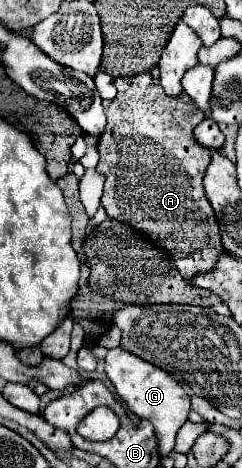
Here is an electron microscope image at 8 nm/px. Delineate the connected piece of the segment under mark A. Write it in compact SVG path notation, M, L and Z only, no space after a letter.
M149 72L135 76L115 78L117 96L105 100L103 108L107 114L107 126L99 136L99 164L97 170L105 174L105 190L101 196L101 206L109 218L127 222L147 234L159 248L167 250L175 260L175 266L187 282L197 272L211 270L219 252L223 252L219 226L215 214L203 192L203 174L211 160L211 150L203 148L193 138L193 128L203 122L205 114L195 106L193 98L181 92L179 96L167 96L161 84L153 82Z

